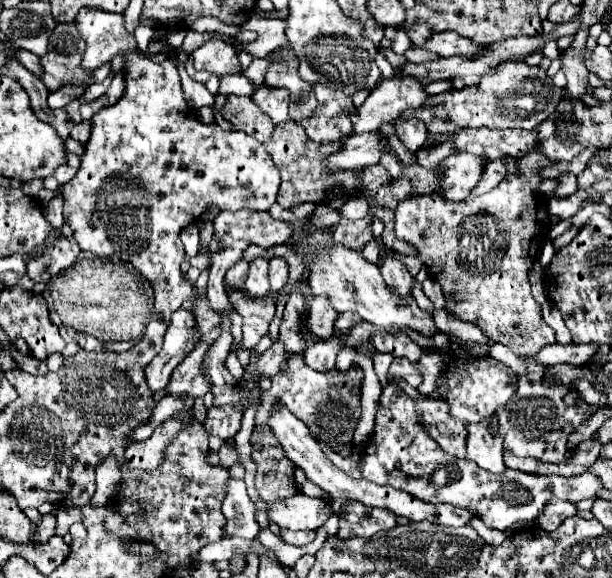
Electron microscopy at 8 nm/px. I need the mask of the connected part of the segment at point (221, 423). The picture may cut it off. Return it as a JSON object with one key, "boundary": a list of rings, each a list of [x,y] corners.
{"boundary":[[[227,405],[227,407],[211,407],[207,411],[205,427],[209,435],[219,435],[223,441],[231,439],[239,427],[241,427],[243,409],[239,405]]]}

